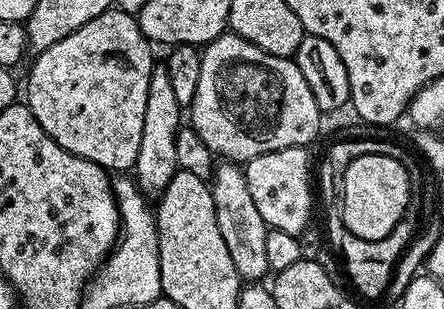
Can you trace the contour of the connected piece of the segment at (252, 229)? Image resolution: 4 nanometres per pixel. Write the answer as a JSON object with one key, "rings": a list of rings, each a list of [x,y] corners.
{"rings":[[[230,161],[220,164],[220,167],[218,164],[214,168],[209,180],[213,209],[217,213],[217,229],[221,229],[221,237],[229,249],[229,257],[233,257],[233,265],[237,268],[240,280],[266,280],[269,275],[269,260],[265,253],[265,237],[269,228],[253,201],[253,193],[249,193],[246,170],[240,164]]]}

